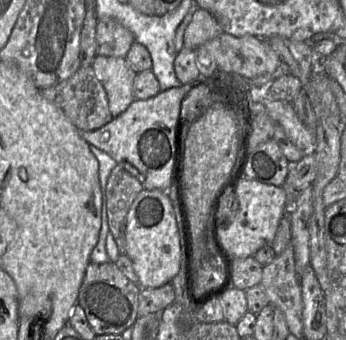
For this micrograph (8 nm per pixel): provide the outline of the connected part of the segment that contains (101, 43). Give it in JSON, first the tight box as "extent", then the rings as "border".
{"extent":[96,18,134,58],"border":[[[103,18],[97,21],[96,55],[125,58],[134,42],[134,35],[116,20]]]}

